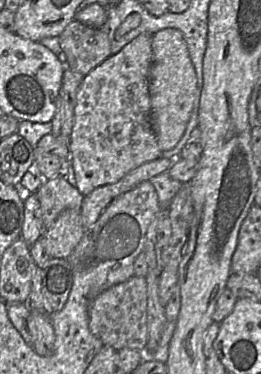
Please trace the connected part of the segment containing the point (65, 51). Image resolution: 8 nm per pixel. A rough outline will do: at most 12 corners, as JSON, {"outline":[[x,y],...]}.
{"outline":[[75,18],[59,36],[84,76],[111,55],[107,33]]}

